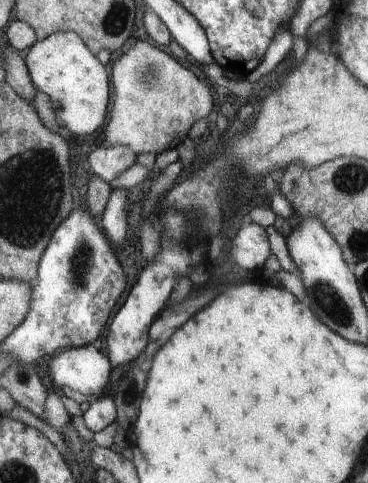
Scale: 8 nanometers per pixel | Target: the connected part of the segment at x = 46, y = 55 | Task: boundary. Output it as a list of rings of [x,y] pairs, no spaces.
[[[58,31],[36,41],[24,58],[35,87],[52,99],[61,125],[76,135],[94,132],[106,118],[110,100],[110,76],[88,45],[72,31]]]

